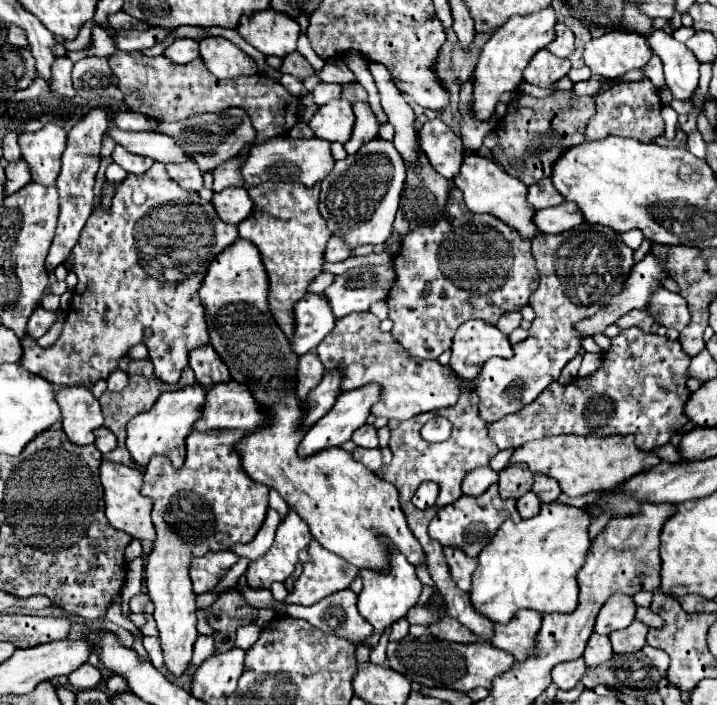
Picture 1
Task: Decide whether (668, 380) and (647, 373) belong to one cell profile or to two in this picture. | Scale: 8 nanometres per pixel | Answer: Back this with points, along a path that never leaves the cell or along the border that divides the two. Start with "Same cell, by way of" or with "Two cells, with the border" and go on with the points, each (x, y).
Same cell, by way of (664, 374)

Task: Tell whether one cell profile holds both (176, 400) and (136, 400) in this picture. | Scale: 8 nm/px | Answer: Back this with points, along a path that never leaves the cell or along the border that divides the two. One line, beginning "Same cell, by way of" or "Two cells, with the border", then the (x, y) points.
Two cells, with the border (131, 455), (126, 447), (127, 424), (130, 422), (130, 419), (149, 411), (162, 393), (177, 391), (178, 389), (197, 384)

